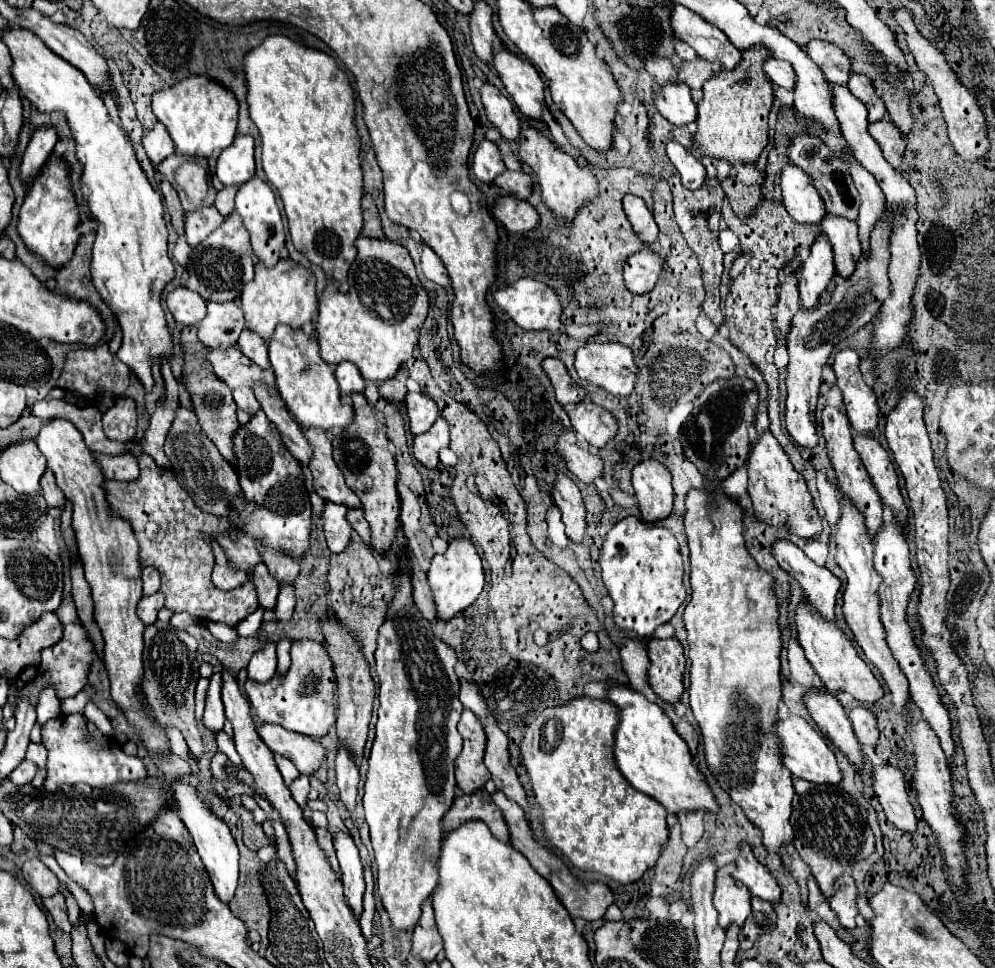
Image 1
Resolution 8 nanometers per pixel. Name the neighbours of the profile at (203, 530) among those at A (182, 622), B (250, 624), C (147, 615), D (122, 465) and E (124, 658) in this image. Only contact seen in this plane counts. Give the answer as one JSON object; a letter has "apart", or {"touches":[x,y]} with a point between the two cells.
{"A":{"touches":[188,613]},"B":{"touches":[246,616]},"C":{"touches":[163,596]},"D":{"touches":[129,480]},"E":{"touches":[126,519]}}

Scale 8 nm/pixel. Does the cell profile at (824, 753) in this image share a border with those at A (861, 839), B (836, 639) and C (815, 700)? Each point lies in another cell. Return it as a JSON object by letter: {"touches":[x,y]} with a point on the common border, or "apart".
{"A":{"touches":[816,783]},"B":"apart","C":{"touches":[824,736]}}

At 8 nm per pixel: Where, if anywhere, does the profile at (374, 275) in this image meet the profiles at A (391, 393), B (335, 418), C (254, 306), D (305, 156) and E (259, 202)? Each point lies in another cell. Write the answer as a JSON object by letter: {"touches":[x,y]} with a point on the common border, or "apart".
{"A":{"touches":[394,374]},"B":{"touches":[320,352]},"C":{"touches":[317,306]},"D":{"touches":[356,256]},"E":"apart"}

